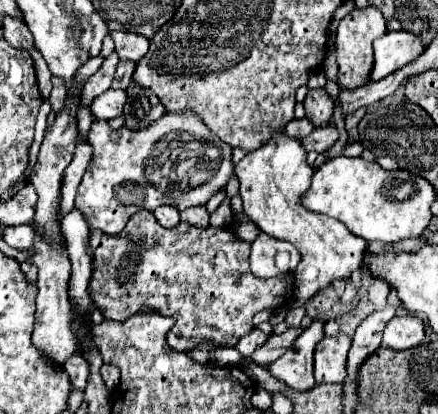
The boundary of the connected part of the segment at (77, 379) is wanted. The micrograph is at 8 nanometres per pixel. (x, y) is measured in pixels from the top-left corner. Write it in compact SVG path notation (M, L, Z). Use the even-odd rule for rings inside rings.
M74 353L66 363L64 369L70 377L72 383L72 391L84 391L86 383L88 383L88 375L90 375L90 365L86 363L86 359L82 359L82 353Z

